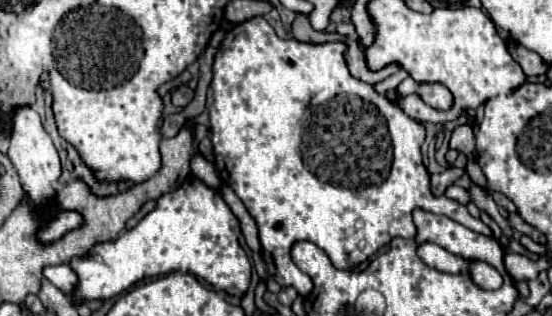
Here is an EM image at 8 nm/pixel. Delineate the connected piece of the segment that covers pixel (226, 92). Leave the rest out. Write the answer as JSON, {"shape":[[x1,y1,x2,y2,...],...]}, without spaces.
{"shape":[[256,16,244,24,238,24,228,30,228,34,222,40,222,44,216,52,216,58,214,58,214,78,212,78,210,88,214,92,214,104,212,104,214,108,210,106,210,140,212,140,214,152,216,152,216,162,214,162,216,170,218,170,220,178,232,186,232,190,238,194,238,198,244,202,244,206,256,220,258,230,260,230,264,262,268,266,270,276,280,286,294,286,300,296,310,294,313,289,312,280,290,258,290,248,294,246,294,242,308,240,308,242,316,244,318,248,322,248,338,270,350,270,350,268,358,266,360,262,364,262,366,258,370,258,372,254,376,254,382,246,390,244,392,238,396,238,396,236,414,238,412,210,416,206,422,210,430,210,434,214,446,215,477,233,492,236,490,228,480,218,472,218,464,204,458,204,456,200,450,200,446,196,434,196,430,192,430,174,424,166,422,152,420,152,420,146,424,142,424,126,420,122,408,118,398,106,388,102,388,98,384,94,378,94,372,86,352,78,352,74,348,74,348,66,344,66,344,44,342,42,306,44,306,42,298,42,294,38,282,40,276,36,274,28,262,16]]}

